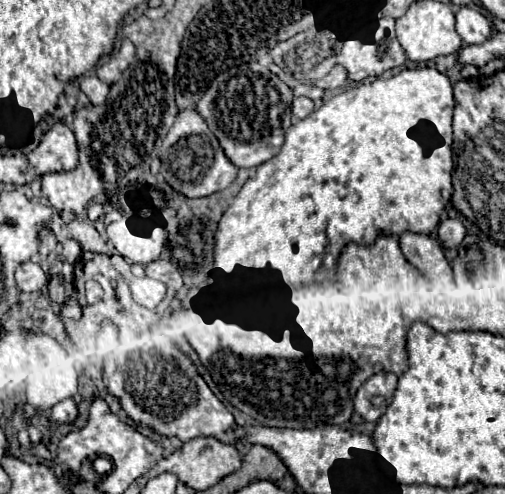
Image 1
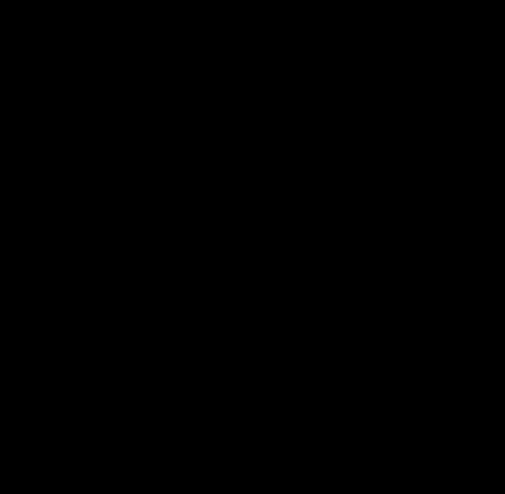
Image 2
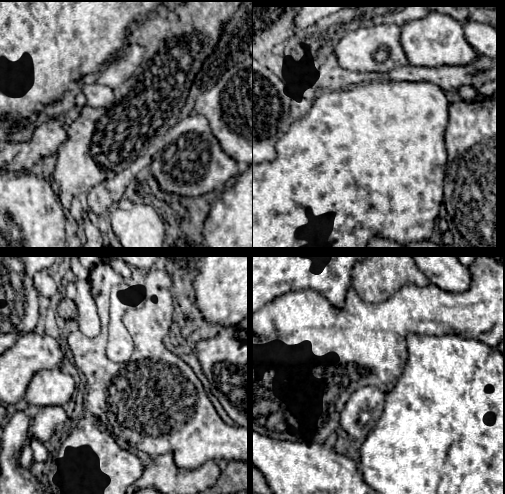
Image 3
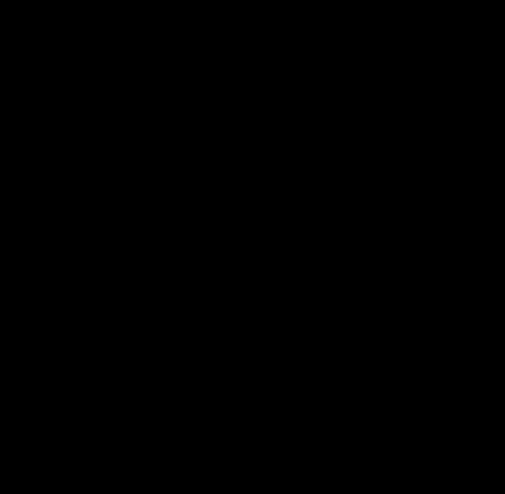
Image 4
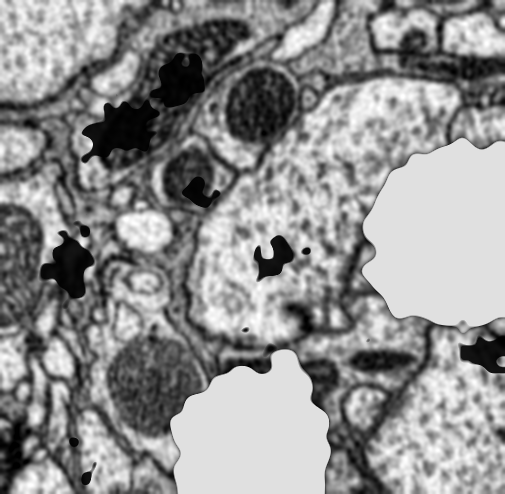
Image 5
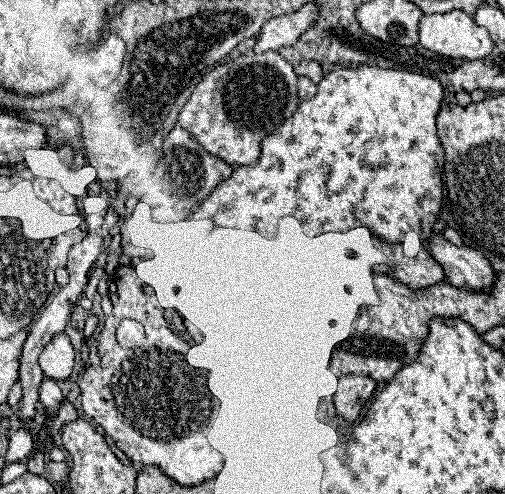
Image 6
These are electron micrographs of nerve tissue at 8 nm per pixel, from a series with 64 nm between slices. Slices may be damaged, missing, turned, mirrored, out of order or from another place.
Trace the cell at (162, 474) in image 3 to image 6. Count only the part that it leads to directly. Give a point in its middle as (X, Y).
(152, 485)

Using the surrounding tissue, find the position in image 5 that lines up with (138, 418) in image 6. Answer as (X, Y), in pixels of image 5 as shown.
(132, 411)

